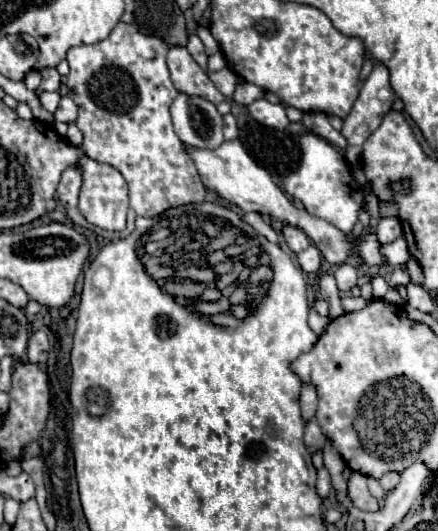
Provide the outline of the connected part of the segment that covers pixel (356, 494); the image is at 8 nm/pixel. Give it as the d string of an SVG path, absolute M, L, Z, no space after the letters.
M351 472L349 478L349 498L353 500L353 504L361 510L369 510L369 512L377 512L379 510L379 502L369 494L367 490L367 478L359 472Z

